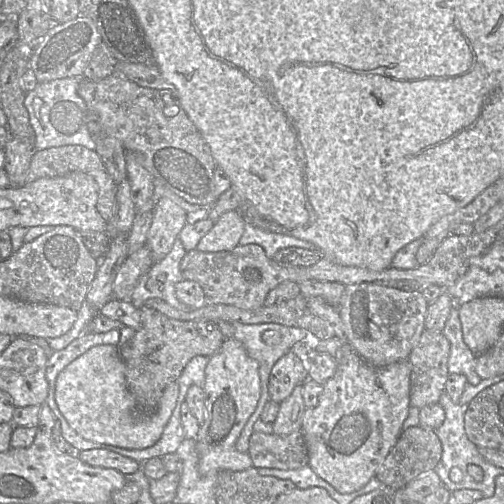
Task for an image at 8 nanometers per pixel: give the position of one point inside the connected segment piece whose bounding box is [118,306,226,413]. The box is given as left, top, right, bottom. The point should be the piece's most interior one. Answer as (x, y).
(156, 355)

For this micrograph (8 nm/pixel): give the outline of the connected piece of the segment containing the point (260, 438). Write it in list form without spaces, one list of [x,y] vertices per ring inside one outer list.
[[[301,430],[288,435],[253,432],[247,452],[255,468],[299,469],[309,462]]]

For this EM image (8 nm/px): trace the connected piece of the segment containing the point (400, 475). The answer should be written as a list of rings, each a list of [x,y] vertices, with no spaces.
[[[420,425],[404,429],[396,444],[381,463],[375,477],[394,491],[404,488],[410,481],[435,468],[442,456],[442,445],[435,430]]]

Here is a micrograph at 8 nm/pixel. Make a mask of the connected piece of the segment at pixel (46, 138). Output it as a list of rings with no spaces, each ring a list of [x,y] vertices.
[[[71,77],[38,83],[31,92],[26,94],[24,105],[35,133],[37,151],[68,145],[80,145],[96,150],[96,143],[88,129],[90,113],[77,92],[79,82],[80,78]]]

